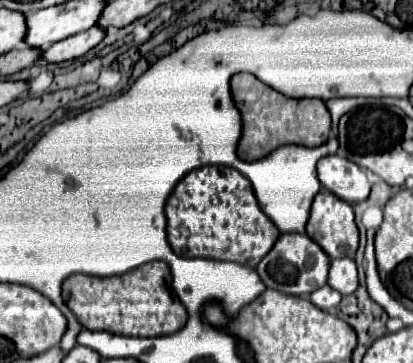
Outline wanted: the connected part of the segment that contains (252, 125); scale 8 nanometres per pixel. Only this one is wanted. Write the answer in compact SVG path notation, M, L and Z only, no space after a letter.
M238 73L230 79L232 99L242 113L242 137L238 143L238 157L242 161L256 161L272 153L276 147L294 143L316 147L326 143L330 133L330 113L320 99L292 99L272 87L264 85L250 73Z

